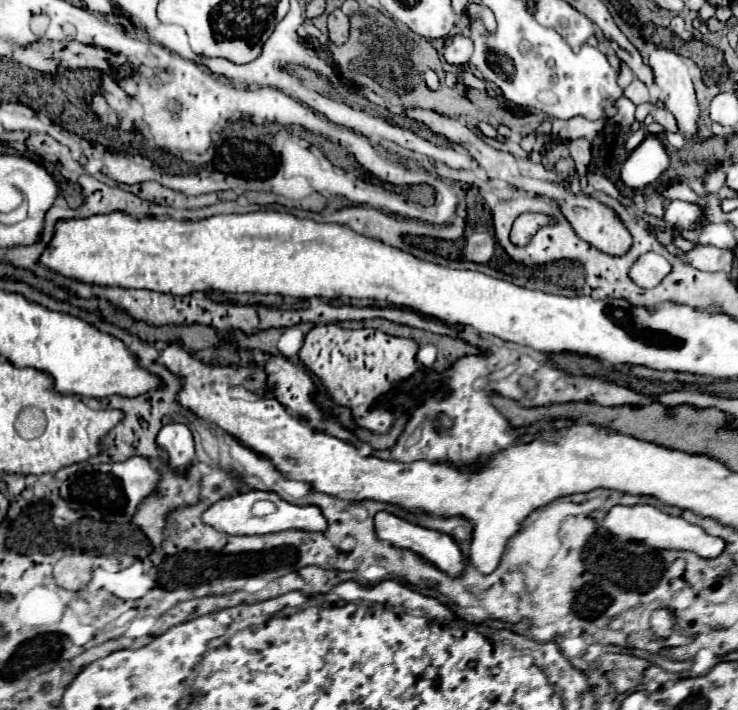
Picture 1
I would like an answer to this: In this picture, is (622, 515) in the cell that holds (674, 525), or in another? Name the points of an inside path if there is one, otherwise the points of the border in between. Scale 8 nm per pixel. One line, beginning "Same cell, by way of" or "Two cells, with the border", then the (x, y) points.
Same cell, by way of (646, 523)

